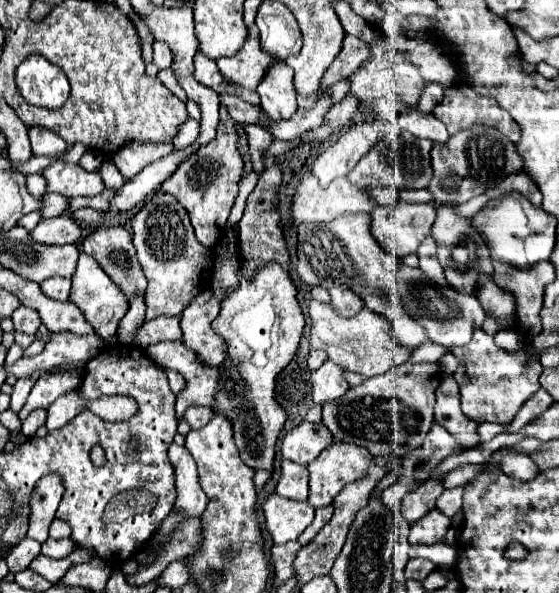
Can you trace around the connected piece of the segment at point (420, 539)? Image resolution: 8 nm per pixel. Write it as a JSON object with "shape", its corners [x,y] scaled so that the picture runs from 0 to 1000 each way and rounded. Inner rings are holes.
{"shape":[[[771,860],[771,867],[757,870],[757,877],[739,880],[735,884],[735,897],[732,897],[732,917],[735,921],[750,921],[750,917],[778,917],[789,914],[796,897],[803,894],[807,880],[803,874],[792,874],[792,867],[785,867],[785,860]]]}

